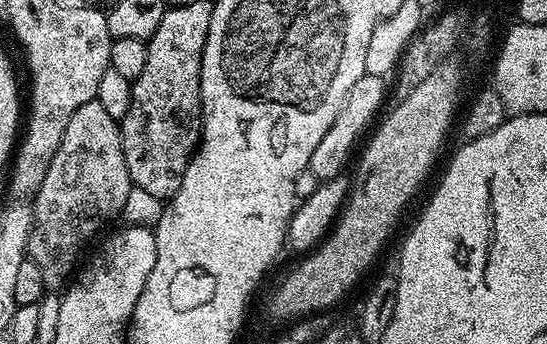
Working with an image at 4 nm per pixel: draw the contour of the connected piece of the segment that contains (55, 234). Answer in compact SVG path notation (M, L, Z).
M96 100L85 102L85 106L73 110L73 118L69 118L69 126L65 126L65 138L61 138L61 146L57 146L57 154L53 154L53 162L49 162L45 182L41 182L35 192L35 217L27 239L27 256L37 262L37 270L41 270L41 278L45 280L48 290L62 289L72 279L76 271L75 263L83 247L126 206L127 199L133 193L129 166L125 166L125 150L121 146L119 125L120 121L109 118L109 113Z

